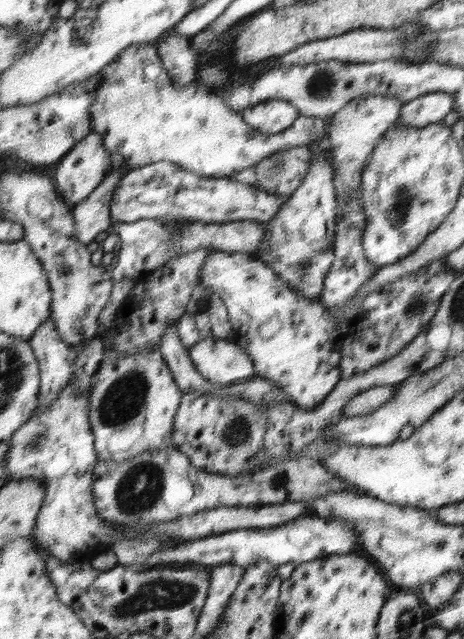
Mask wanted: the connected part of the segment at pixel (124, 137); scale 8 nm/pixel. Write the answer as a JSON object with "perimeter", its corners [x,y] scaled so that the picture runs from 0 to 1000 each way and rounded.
{"perimeter":[[[325,66],[289,69],[263,78],[220,110],[220,125],[224,127],[213,133],[209,150],[192,171],[196,200],[203,208],[220,211],[224,230],[239,241],[254,239],[274,250],[280,266],[343,252],[366,252],[435,277],[494,275],[552,258],[567,246],[599,235],[705,221],[705,196],[713,182],[692,185],[644,180],[625,199],[586,211],[543,202],[524,189],[517,174],[504,174],[485,161],[481,150],[455,147],[427,127],[409,127],[397,133],[375,130]]]}

